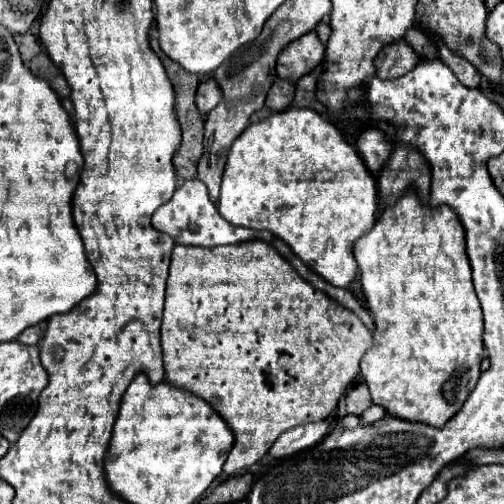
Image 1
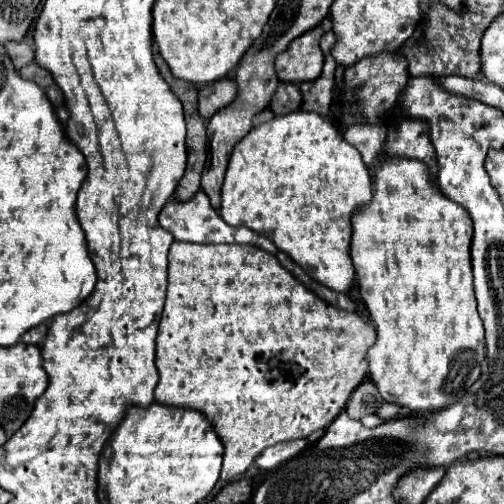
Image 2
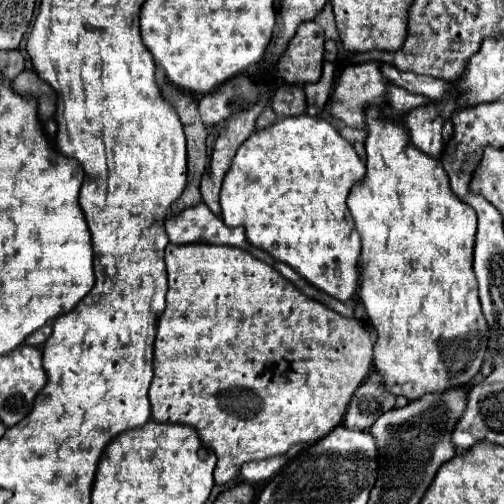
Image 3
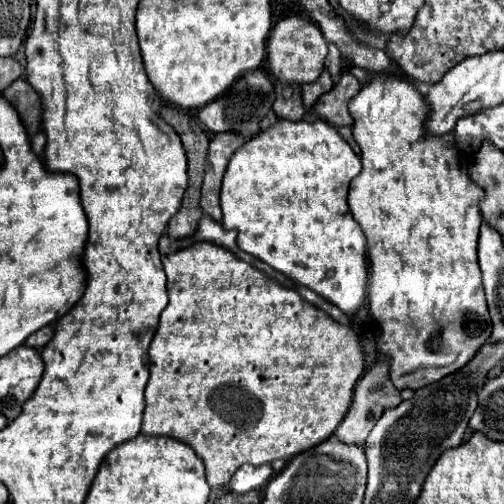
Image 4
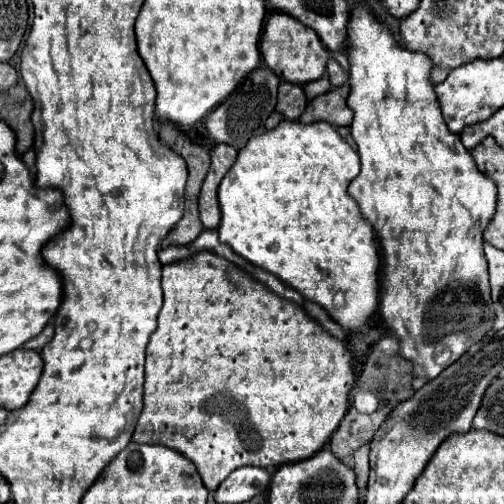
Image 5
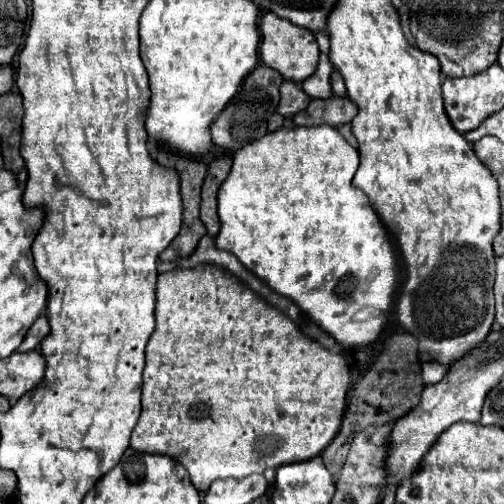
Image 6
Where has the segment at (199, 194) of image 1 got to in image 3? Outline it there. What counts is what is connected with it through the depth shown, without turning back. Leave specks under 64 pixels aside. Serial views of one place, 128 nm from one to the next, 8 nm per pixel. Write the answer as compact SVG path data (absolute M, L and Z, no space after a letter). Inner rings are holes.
M204 202L192 208L186 208L180 214L170 214L164 224L172 244L190 244L190 242L226 244L226 246L244 248L252 252L252 256L258 256L264 262L276 262L268 252L248 244L246 232L242 226L238 228L226 226L222 218L212 214L212 210Z

